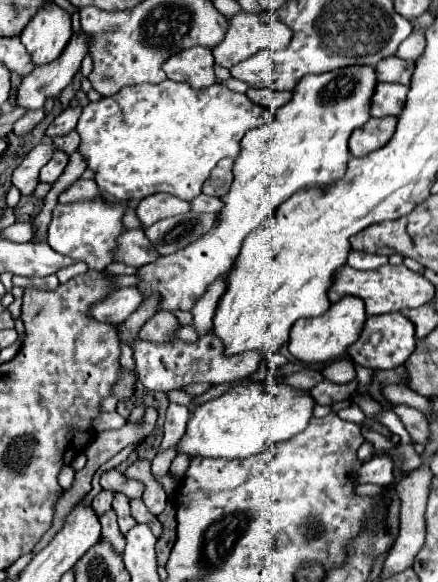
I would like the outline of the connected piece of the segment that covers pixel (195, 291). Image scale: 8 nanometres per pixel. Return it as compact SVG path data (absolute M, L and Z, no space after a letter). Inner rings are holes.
M350 66L304 78L302 86L294 90L292 100L274 114L270 124L246 132L234 164L234 182L228 194L222 196L224 206L218 212L214 228L186 248L138 268L136 288L144 300L158 294L158 310L190 312L206 288L230 270L242 240L272 216L282 202L302 188L316 186L326 190L340 180L350 162L348 138L352 130L370 118L368 110L374 82L374 68L370 66Z

